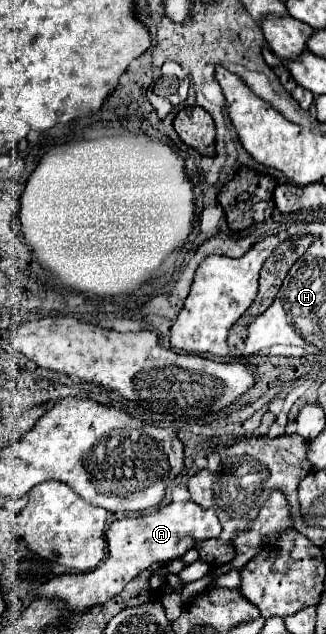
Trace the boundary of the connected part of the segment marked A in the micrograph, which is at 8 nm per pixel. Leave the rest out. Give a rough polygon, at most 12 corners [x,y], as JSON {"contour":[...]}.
{"contour":[[193,501],[129,515],[107,529],[109,557],[39,587],[85,611],[107,603],[151,563],[219,537]]}

